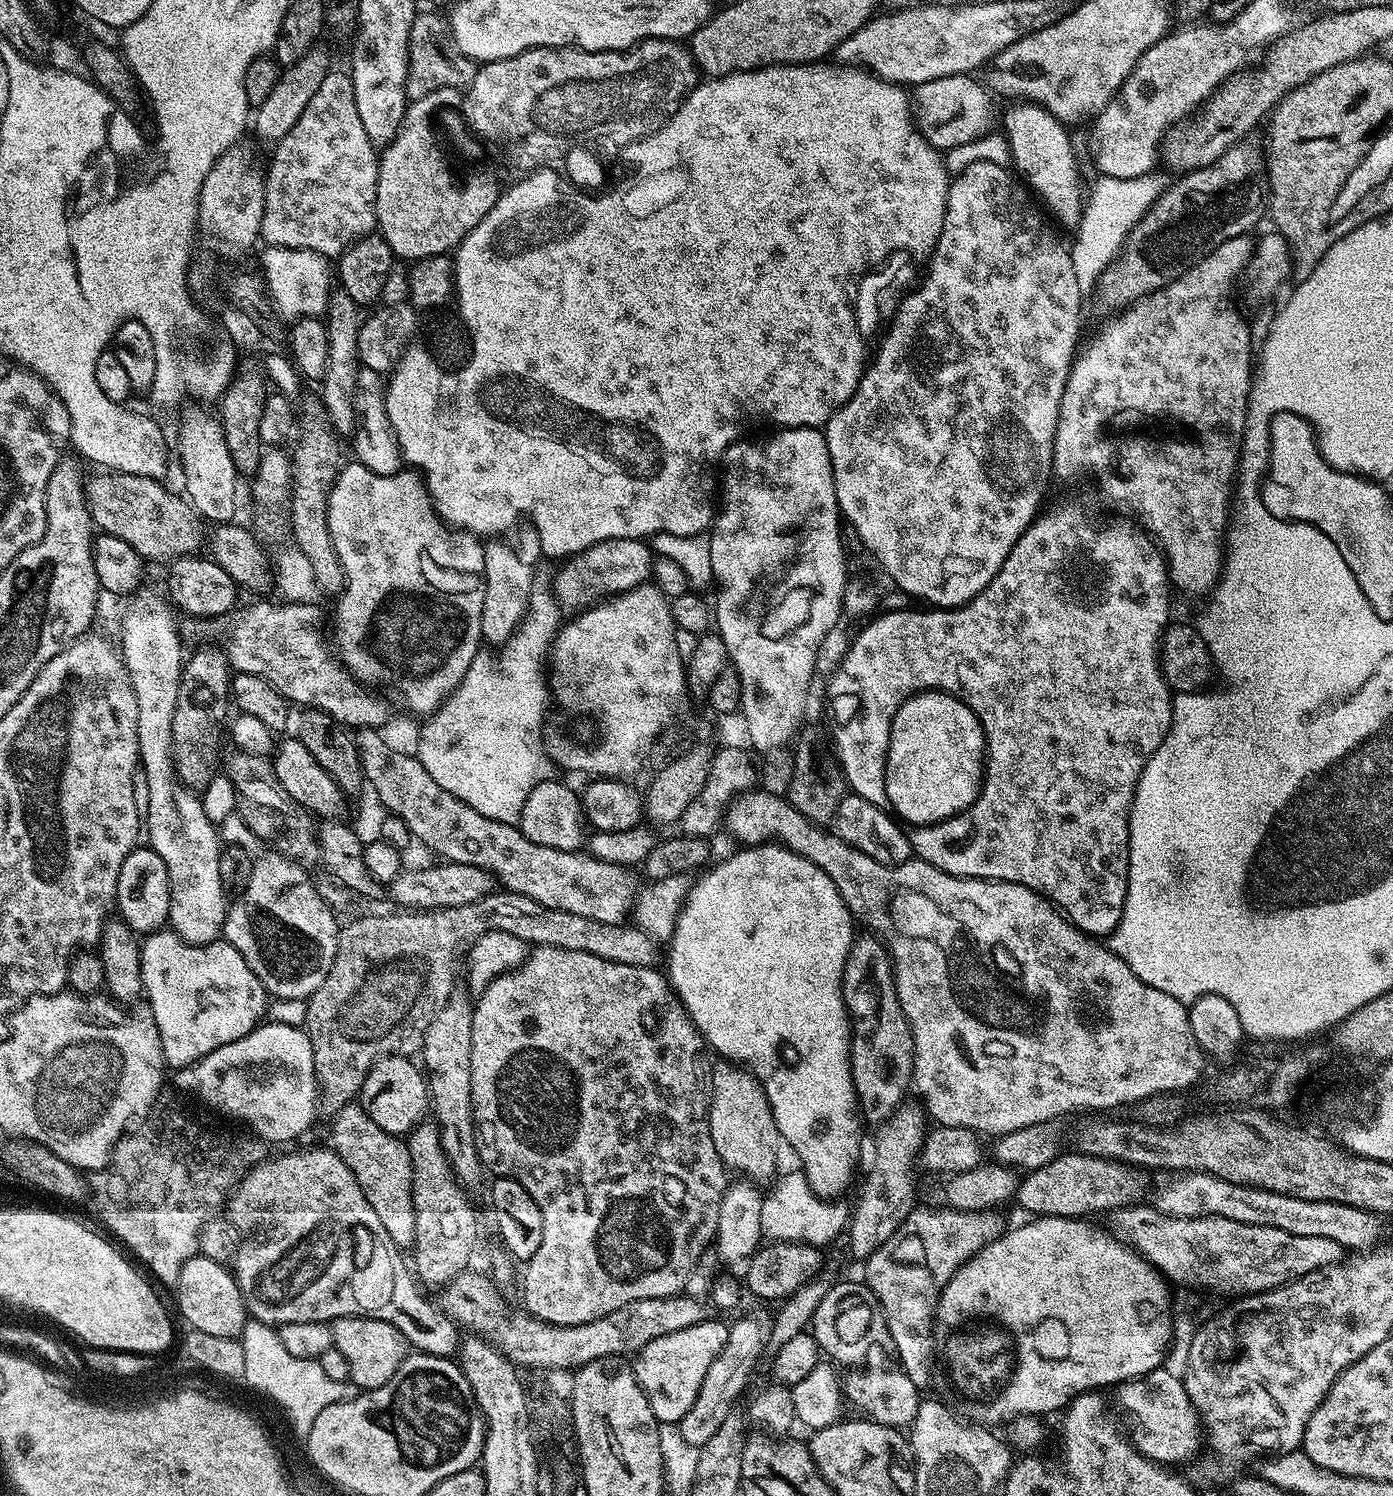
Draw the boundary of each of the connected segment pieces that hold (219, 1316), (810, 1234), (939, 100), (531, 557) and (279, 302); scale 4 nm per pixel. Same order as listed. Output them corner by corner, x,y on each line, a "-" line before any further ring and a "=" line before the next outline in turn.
197,1254
191,1256
182,1266
182,1274
178,1274
178,1282
174,1285
176,1304
184,1315
189,1329
202,1334
214,1334
218,1338
237,1339
248,1321
248,1306
245,1304
240,1288
236,1285
236,1277
225,1265
=
795,1171
786,1173
784,1177
781,1175
775,1181
777,1184
772,1189
767,1189
764,1195
762,1202
764,1236
772,1242
810,1244
813,1248
823,1249
824,1244
830,1243
831,1240
836,1240
839,1236
841,1239
842,1233
849,1227
849,1205
814,1194
803,1171
=
971,75
934,78
914,88
914,118
928,142
941,150
949,150
981,139
993,131
996,112
992,109
993,93
=
524,522
521,528
513,527
510,533
512,537
509,540
492,538
484,544
484,597
480,634
492,646
508,640
528,611
534,591
532,567
542,560
538,530
532,523
=
269,245
262,256
262,275
268,287
269,297
277,310
284,316
289,316
289,321
295,322
304,316
323,317
328,311
328,302
332,299
334,291
334,268
330,265
329,257
318,254
314,250
301,248
274,247

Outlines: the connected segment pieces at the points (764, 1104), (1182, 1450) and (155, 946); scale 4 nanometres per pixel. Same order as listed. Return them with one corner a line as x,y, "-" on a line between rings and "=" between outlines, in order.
725,1058
715,1062
717,1064
710,1068
708,1125
718,1158
722,1158
725,1169
740,1172
736,1174
743,1174
756,1182
760,1182
763,1176
775,1177
776,1159
780,1156
782,1141
766,1090
747,1067
=
1161,1366
1139,1380
1125,1380
1115,1389
1116,1404
1132,1423
1132,1447
1147,1460
1155,1460
1161,1466
1176,1466
1172,1464
1182,1463
1199,1444
1201,1447
1202,1425
1186,1394
1183,1379
1166,1369
=
161,930
145,935
140,945
143,995
148,996
147,1011
152,1012
161,1035
164,1063
169,1069
177,1070
199,1063
200,1059
218,1046
238,1042
246,1034
259,1028
265,1019
270,997
262,986
258,974
250,970
246,958
234,950
227,940
211,940
209,944
186,944
175,932

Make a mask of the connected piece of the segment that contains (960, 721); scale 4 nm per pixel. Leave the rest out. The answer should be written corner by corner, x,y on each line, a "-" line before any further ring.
925,690
909,696
895,712
888,735
886,782
887,805
909,825
924,827
961,815
980,794
986,763
985,732
977,715
957,696
939,690

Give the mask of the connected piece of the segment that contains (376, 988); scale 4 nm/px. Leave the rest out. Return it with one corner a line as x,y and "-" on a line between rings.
497,890
489,894
486,898
478,898
478,902
470,902
466,906
457,908
437,908
435,910
400,910
397,916
364,916
361,920
352,920
340,929
338,946
334,954
334,962
330,966
330,974
322,978
322,986
314,990
314,994
308,997
306,1007
308,1007
308,1024
306,1031
310,1038
312,1047
312,1061
316,1071
316,1087
318,1089
318,1112
321,1117
331,1118
342,1110
342,1106
353,1103
360,1095
360,1088
364,1085
366,1074
372,1068
373,1062
382,1056
406,1056
411,1057
412,1052
419,1053
424,1046
424,1035
434,1022
438,1010
446,1006
448,995
452,993
456,976
456,951
460,947
471,945
482,934
491,932
501,936
513,936
523,940
528,946
558,946
564,950
582,950
586,954
598,954
598,958
606,958
610,962
622,962
626,966
642,966
643,968
656,968
659,960
662,960
662,944
655,937
649,936
646,930
636,927
635,923
625,922
623,924
611,924
610,922
594,922
594,918
582,918
579,914
566,914
566,910
554,910
550,906
542,906
542,902
534,902
534,898
526,898
526,894
509,892
507,890

